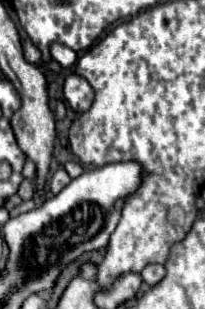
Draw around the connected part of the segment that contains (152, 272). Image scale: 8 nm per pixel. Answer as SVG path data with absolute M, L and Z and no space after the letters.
M148 265L144 271L142 271L142 279L152 287L156 285L158 281L162 281L166 275L166 269L162 265Z

